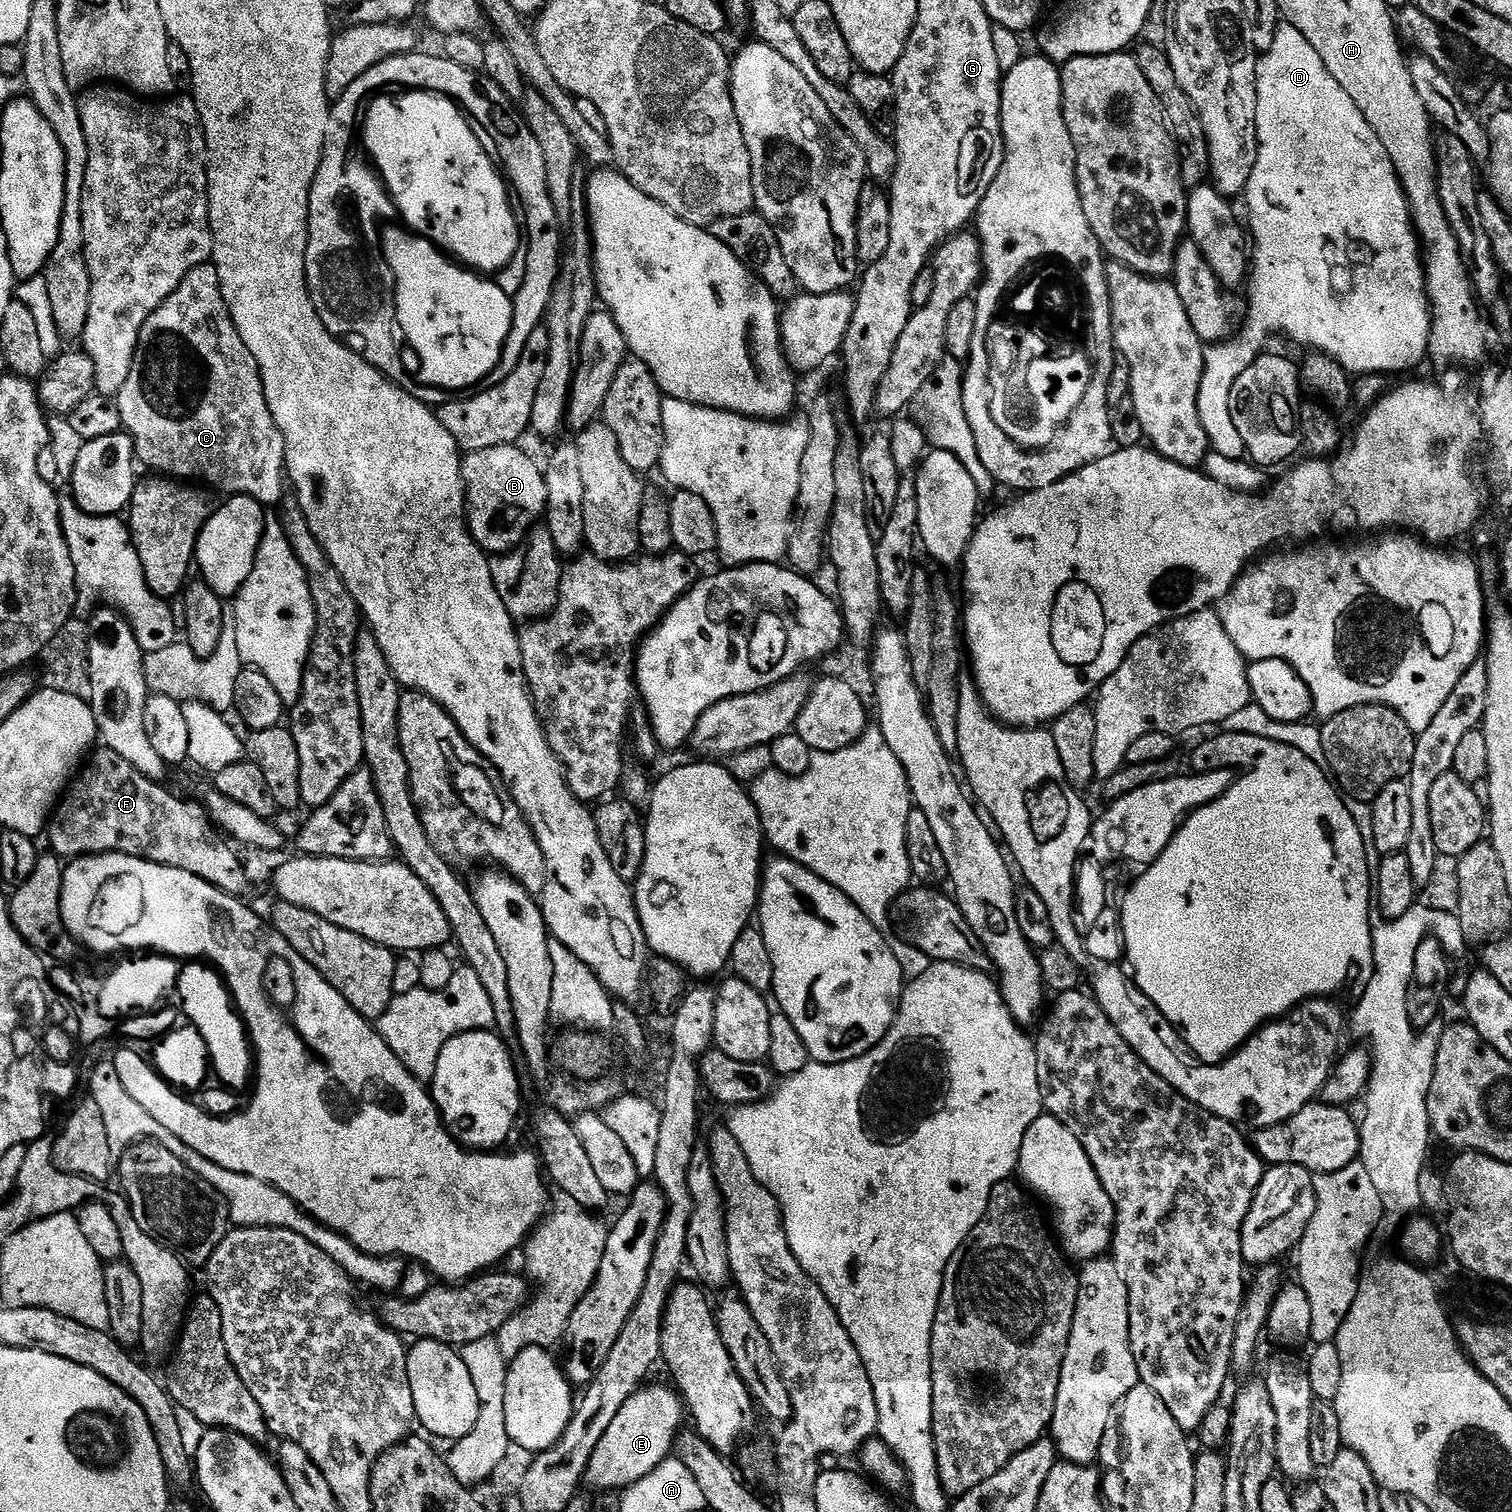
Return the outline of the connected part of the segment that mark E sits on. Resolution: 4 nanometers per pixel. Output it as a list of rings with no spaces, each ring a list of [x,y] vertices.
[[[649,1383],[641,1386],[630,1398],[626,1406],[618,1410],[614,1422],[602,1434],[602,1442],[594,1446],[594,1454],[584,1471],[583,1483],[599,1494],[613,1490],[623,1490],[634,1482],[646,1478],[664,1460],[673,1455],[676,1436],[682,1430],[680,1424],[686,1420],[686,1404],[680,1399],[679,1391],[663,1388],[660,1384]]]

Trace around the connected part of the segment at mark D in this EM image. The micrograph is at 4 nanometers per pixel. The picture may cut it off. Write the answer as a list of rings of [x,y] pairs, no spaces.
[[[1282,22],[1276,28],[1274,42],[1270,50],[1266,50],[1259,57],[1256,65],[1256,93],[1258,94],[1258,106],[1256,107],[1256,140],[1260,145],[1254,162],[1254,170],[1250,174],[1250,182],[1246,189],[1248,196],[1248,224],[1250,229],[1250,279],[1247,281],[1246,307],[1248,316],[1244,319],[1244,326],[1231,340],[1223,344],[1213,344],[1204,350],[1204,373],[1198,390],[1198,414],[1202,418],[1202,426],[1208,435],[1208,443],[1211,451],[1222,454],[1222,458],[1245,459],[1246,453],[1242,434],[1238,434],[1238,426],[1234,426],[1230,414],[1230,390],[1236,379],[1242,374],[1242,370],[1249,368],[1256,361],[1257,356],[1265,351],[1264,343],[1275,332],[1281,332],[1289,336],[1296,344],[1305,344],[1308,350],[1337,360],[1349,374],[1356,378],[1385,374],[1384,372],[1408,372],[1411,368],[1419,366],[1423,360],[1429,359],[1428,343],[1430,342],[1430,330],[1432,329],[1432,314],[1428,303],[1428,291],[1424,281],[1424,262],[1422,249],[1412,227],[1412,212],[1408,209],[1408,199],[1404,197],[1404,191],[1400,185],[1400,179],[1396,176],[1394,166],[1390,162],[1390,154],[1386,154],[1386,146],[1370,130],[1370,122],[1362,118],[1362,110],[1354,106],[1354,98],[1338,86],[1338,78],[1326,70],[1326,62],[1318,58],[1318,50],[1294,30],[1294,26]]]

